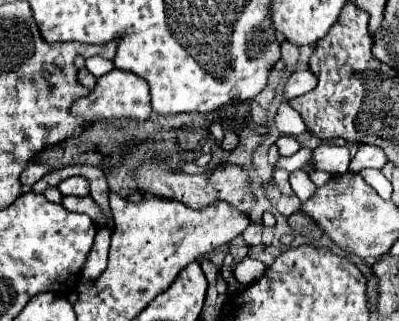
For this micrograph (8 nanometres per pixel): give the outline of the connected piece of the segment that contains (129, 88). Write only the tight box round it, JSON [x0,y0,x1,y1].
[71,68,151,120]

